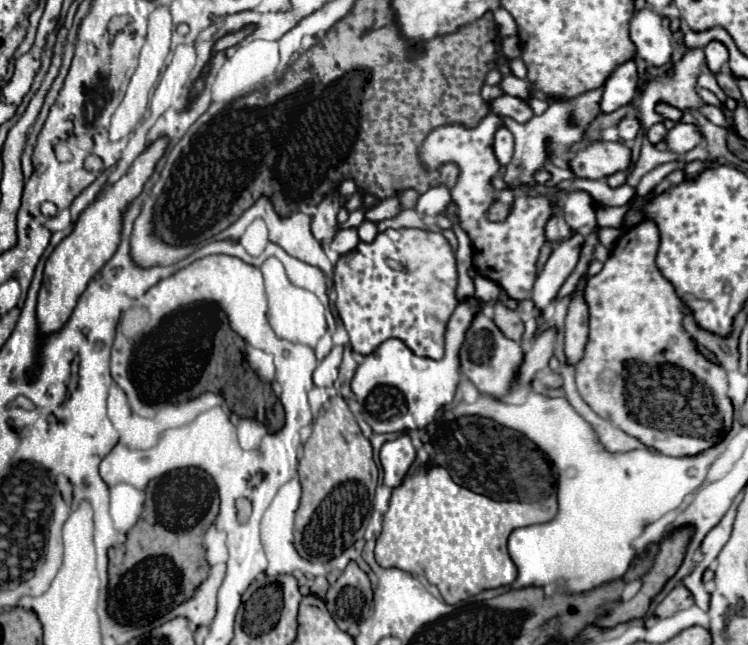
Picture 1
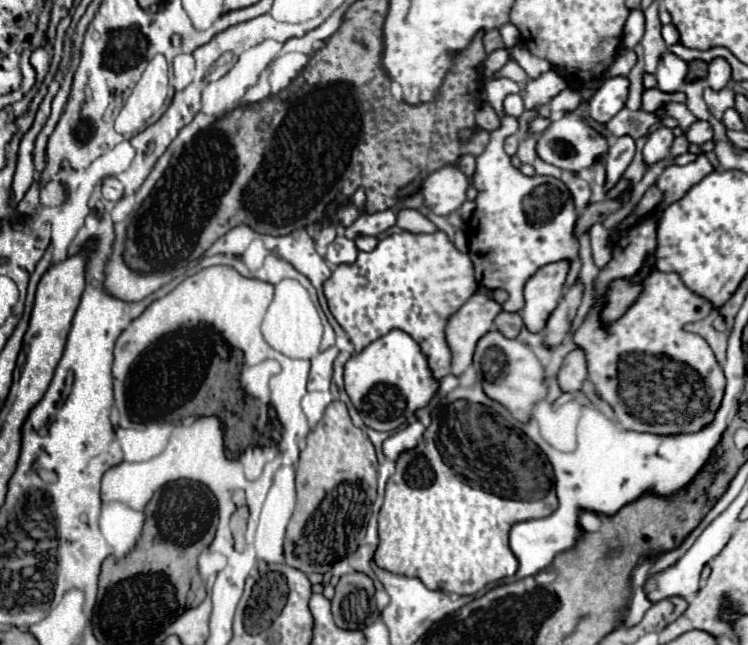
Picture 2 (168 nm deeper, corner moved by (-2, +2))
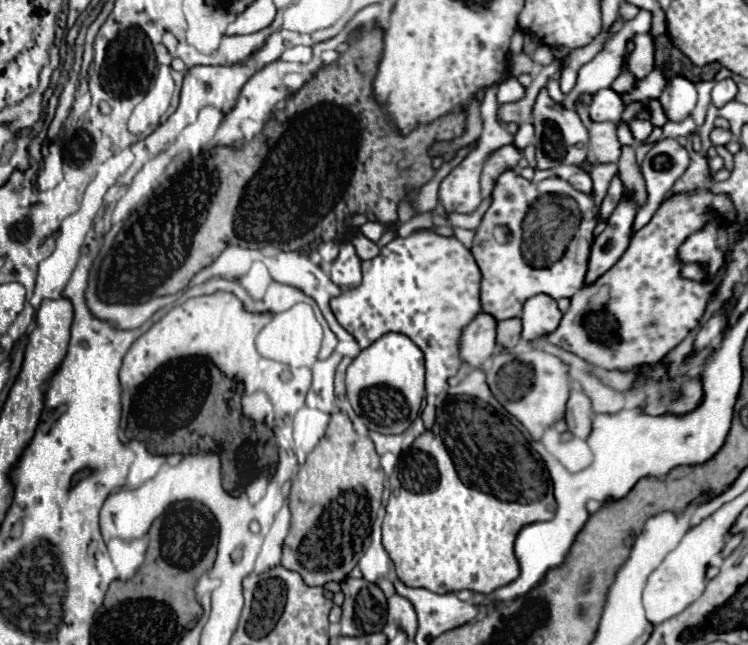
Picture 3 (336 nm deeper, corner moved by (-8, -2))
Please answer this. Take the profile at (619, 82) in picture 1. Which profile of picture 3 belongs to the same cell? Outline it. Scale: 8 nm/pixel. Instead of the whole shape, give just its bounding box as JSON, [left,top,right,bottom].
[590,88,624,122]

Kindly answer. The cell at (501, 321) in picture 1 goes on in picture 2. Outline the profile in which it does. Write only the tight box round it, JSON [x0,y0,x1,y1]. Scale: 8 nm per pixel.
[494,310,524,338]

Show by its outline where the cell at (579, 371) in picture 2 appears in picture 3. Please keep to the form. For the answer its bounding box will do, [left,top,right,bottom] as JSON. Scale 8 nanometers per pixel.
[566,388,592,438]

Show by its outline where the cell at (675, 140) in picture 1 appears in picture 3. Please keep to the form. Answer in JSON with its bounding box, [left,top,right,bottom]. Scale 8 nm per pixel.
[710,128,732,146]

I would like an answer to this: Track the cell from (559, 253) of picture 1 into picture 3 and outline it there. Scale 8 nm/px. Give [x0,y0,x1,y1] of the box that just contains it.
[520,294,562,340]

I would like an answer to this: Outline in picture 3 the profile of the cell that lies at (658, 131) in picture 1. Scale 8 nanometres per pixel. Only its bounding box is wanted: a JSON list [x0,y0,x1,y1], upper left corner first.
[634,140,690,230]

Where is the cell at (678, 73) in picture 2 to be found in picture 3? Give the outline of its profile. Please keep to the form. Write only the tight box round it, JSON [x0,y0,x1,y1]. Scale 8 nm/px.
[658,76,696,122]

